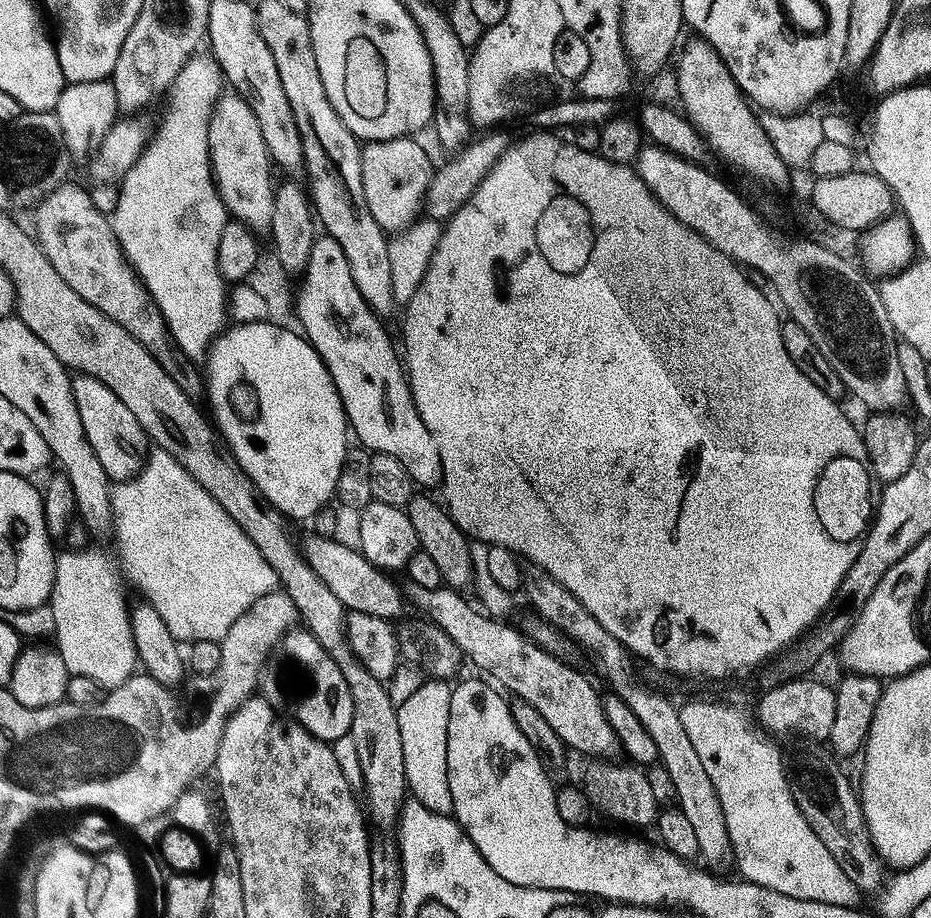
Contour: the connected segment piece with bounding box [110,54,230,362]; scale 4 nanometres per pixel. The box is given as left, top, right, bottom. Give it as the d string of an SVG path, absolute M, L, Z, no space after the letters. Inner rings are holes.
M197 54L189 58L167 93L168 105L160 125L155 125L144 152L122 179L118 206L110 215L112 229L125 258L161 311L173 342L192 362L203 361L212 341L226 328L230 288L218 270L218 241L230 217L212 180L212 159L208 153L210 114L225 88L224 75L213 55Z

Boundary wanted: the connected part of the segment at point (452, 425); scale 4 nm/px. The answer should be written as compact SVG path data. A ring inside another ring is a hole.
M536 130L532 134L533 136L528 136L517 144L515 141L504 151L490 174L482 178L478 190L474 190L470 199L443 225L441 240L430 258L425 277L403 309L402 363L406 369L408 385L412 387L414 406L422 422L426 422L426 430L430 430L434 442L438 442L438 454L442 454L442 493L444 492L446 511L464 531L465 536L475 538L485 546L497 544L509 548L510 551L519 553L525 561L546 570L546 574L562 582L562 586L566 586L566 590L570 590L570 594L574 594L574 598L578 598L578 602L582 602L582 606L586 606L586 610L594 614L597 622L610 635L618 638L618 642L633 657L641 661L649 660L658 671L673 672L676 676L705 676L708 680L724 680L727 676L740 676L751 668L759 669L781 655L789 646L795 645L823 617L842 578L846 578L846 570L850 570L850 566L854 566L854 558L858 558L858 550L864 543L864 533L874 519L874 477L868 465L861 429L857 425L855 428L844 417L837 401L822 394L822 390L818 390L818 386L814 386L814 382L810 382L810 378L806 378L806 374L802 374L802 370L798 370L798 366L790 362L790 354L786 354L786 346L782 346L782 316L777 305L772 305L764 297L763 290L754 281L748 280L749 273L741 265L722 254L722 250L710 246L706 238L687 228L681 220L674 218L674 214L670 214L670 210L666 210L666 206L662 206L662 202L654 198L646 182L642 182L642 178L629 165L612 164L605 156L578 150L578 146L570 146L568 141L560 139L559 135L551 131Z

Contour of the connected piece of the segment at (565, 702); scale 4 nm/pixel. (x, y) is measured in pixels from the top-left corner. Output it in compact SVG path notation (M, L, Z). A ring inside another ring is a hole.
M413 583L407 587L407 599L411 603L413 600L425 612L423 615L458 645L467 659L469 656L482 671L489 672L505 693L510 692L508 694L534 706L568 750L581 752L587 758L612 758L617 755L615 752L621 751L610 722L606 722L601 693L596 693L595 686L578 669L571 668L567 659L550 654L531 635L524 633L523 636L503 619L485 615L473 601L472 605L464 597L467 595L463 591L447 586L427 589Z

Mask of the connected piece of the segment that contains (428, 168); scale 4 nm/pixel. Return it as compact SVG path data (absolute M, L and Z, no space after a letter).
M412 136L389 140L369 140L361 147L362 194L374 222L386 234L397 234L411 227L421 215L426 190L432 181L434 163L428 152Z

